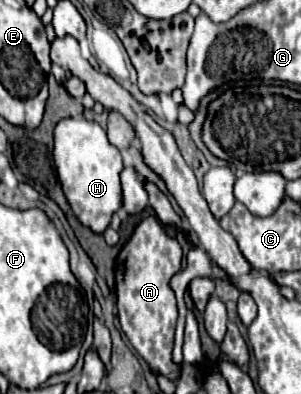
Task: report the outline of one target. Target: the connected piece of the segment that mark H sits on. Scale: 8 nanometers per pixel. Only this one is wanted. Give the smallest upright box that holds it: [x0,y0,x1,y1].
[52,118,124,234]

